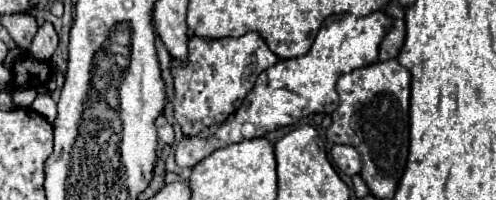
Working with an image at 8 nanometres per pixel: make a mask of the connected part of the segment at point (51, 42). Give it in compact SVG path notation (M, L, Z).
M44 23L44 25L38 29L38 33L36 33L32 45L28 47L28 55L30 55L32 59L50 61L50 59L52 59L52 53L56 51L56 47L58 47L58 35L56 35L52 23Z

